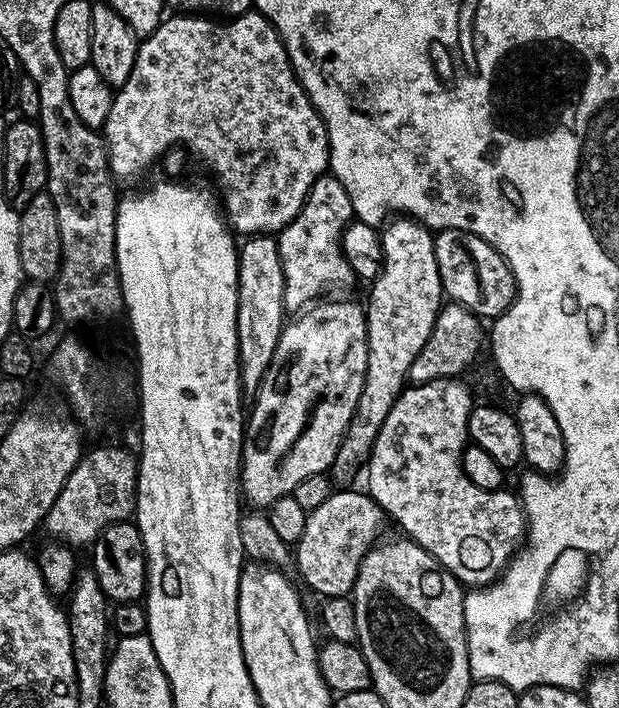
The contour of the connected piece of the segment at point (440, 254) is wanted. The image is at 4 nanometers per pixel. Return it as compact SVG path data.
M460 228L439 229L434 239L434 258L438 258L444 296L481 318L495 318L507 312L516 300L516 279L495 246Z

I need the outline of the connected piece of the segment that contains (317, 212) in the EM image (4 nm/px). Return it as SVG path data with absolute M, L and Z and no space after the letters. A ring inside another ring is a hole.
M319 176L312 184L302 210L278 233L276 245L282 258L284 306L296 314L305 306L319 301L327 288L348 288L354 284L350 266L340 245L340 235L353 223L352 203L335 176Z

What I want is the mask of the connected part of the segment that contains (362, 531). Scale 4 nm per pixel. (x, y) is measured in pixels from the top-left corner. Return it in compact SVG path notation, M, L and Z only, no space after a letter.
M333 491L326 502L309 512L306 531L294 546L294 566L320 598L348 596L356 581L356 571L365 554L381 539L380 531L384 524L384 511L373 502L367 491Z

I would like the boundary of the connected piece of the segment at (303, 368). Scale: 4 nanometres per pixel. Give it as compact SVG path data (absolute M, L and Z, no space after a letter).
M321 299L311 306L305 307L295 318L289 319L284 325L282 334L278 338L278 350L274 350L274 358L270 358L270 366L254 394L256 400L250 404L250 411L246 416L244 425L244 454L240 457L240 487L242 496L249 505L257 509L267 509L269 504L274 503L278 498L291 496L295 488L304 479L311 475L327 473L336 463L336 455L340 449L340 440L344 437L344 431L352 420L354 410L358 406L358 398L362 394L362 386L366 378L366 362L368 361L368 318L363 307L360 308L352 300L327 300Z

